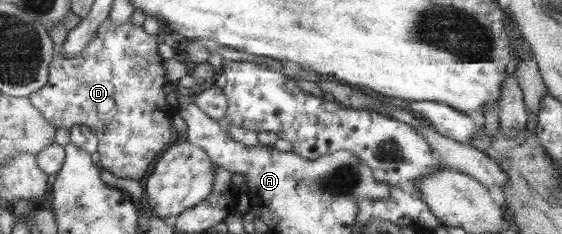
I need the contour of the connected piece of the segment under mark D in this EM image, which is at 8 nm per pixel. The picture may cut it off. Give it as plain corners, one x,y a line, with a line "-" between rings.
109,19
82,54
69,57
64,54
63,46
58,46
56,59
51,64
51,81
31,95
33,104
57,127
66,127
70,131
77,125
92,127
101,141
101,167
117,178
142,180
142,175
146,175
154,157
180,140
181,135
175,131
171,122
176,107
166,103
166,76
162,57
158,55
158,41
156,36
150,37
142,25
134,25
131,21
118,25

